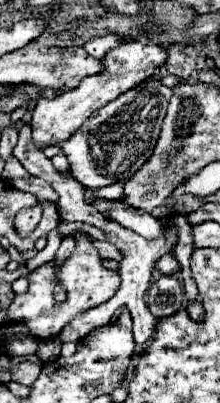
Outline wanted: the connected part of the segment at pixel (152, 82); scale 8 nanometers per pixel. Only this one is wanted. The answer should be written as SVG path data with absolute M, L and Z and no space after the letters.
M148 78L92 114L70 142L56 144L66 154L72 176L94 190L132 178L156 146L168 98L172 98L172 88L164 86L156 78Z

